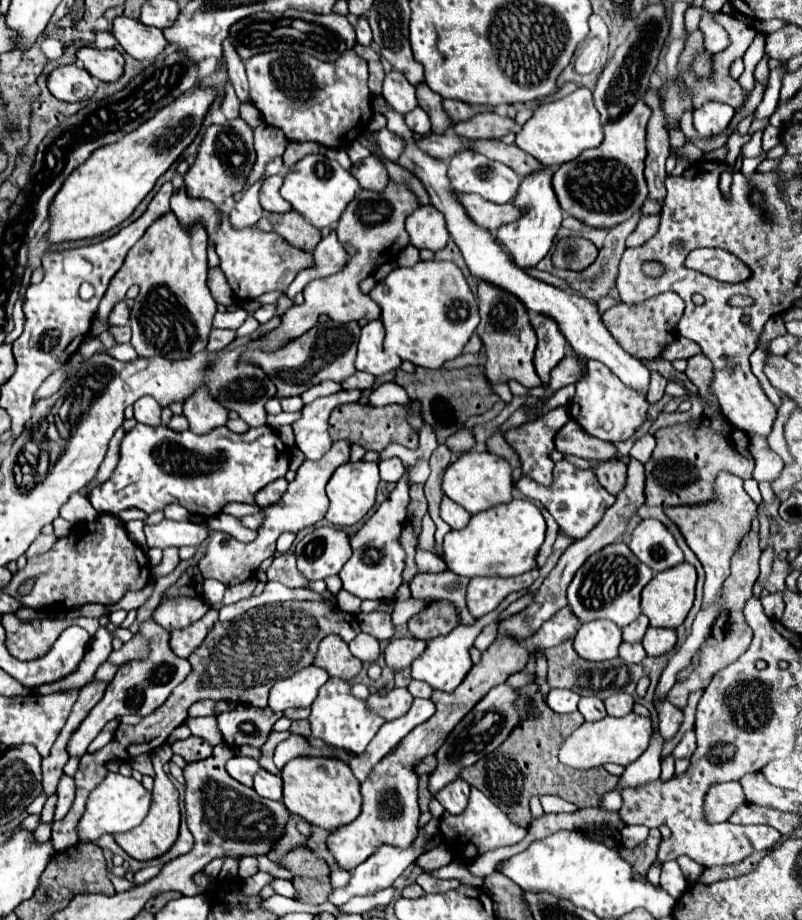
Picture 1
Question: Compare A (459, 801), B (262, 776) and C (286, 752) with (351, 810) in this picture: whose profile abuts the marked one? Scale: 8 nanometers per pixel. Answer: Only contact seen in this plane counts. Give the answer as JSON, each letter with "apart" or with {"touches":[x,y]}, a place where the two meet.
{"A":"apart","B":{"touches":[281,787]},"C":{"touches":[308,755]}}

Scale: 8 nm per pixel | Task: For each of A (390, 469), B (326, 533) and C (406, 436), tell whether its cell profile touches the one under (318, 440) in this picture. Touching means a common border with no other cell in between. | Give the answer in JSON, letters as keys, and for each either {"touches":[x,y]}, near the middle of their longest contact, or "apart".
{"A":"apart","B":"apart","C":{"touches":[331,413]}}

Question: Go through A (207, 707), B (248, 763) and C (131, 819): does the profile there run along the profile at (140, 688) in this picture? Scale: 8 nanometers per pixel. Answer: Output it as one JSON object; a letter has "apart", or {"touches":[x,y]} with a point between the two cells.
{"A":"apart","B":"apart","C":"apart"}

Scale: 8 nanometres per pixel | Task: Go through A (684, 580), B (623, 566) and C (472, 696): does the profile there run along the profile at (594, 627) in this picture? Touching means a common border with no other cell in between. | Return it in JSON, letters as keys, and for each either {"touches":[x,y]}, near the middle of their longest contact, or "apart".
{"A":"apart","B":{"touches":[606,619]},"C":{"touches":[576,631]}}

